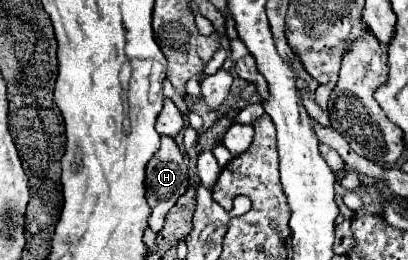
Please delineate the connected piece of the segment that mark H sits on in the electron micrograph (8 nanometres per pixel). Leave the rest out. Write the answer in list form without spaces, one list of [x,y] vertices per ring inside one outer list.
[[[162,136],[160,150],[146,166],[146,200],[152,208],[148,226],[160,232],[168,210],[188,188],[188,166],[180,154],[176,142],[170,136]]]

